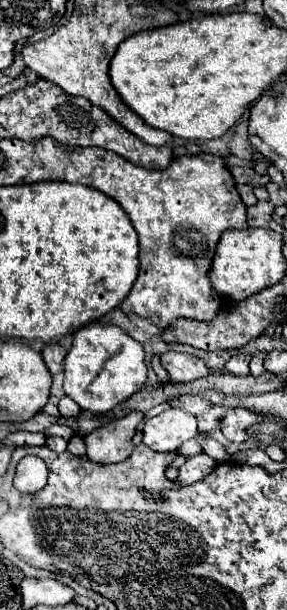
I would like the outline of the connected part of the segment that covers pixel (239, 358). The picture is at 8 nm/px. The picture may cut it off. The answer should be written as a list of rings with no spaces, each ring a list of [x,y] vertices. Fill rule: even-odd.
[[[237,353],[227,361],[225,369],[233,375],[249,375],[249,361],[251,361],[249,353]]]

